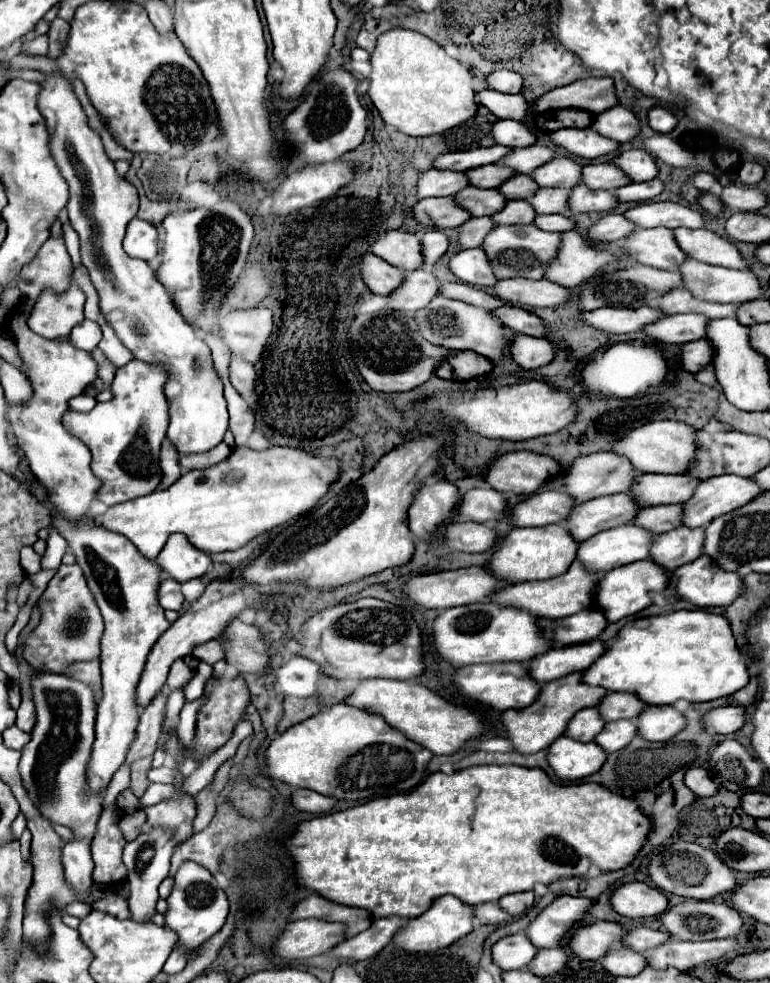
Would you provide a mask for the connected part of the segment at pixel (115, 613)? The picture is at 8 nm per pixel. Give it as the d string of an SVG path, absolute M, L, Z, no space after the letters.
M53 518L53 526L67 538L105 620L105 634L101 642L103 696L97 708L95 744L87 778L91 778L91 786L107 786L115 770L125 762L131 740L135 740L135 730L141 716L135 690L147 654L157 638L169 628L157 596L163 570L159 570L155 562L143 558L127 538L121 538L121 534L95 528L91 522L71 526L63 518Z

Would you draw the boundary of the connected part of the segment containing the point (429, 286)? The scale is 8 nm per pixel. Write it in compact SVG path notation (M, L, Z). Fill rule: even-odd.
M413 270L405 274L403 286L389 296L393 310L421 310L435 296L441 296L441 282L429 270Z

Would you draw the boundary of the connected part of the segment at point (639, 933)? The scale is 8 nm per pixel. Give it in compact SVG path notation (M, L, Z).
M635 928L631 932L627 932L627 938L623 940L623 946L635 950L635 952L645 952L649 948L657 948L661 944L665 944L671 938L671 934L667 932L659 932L659 930L649 930L649 928Z

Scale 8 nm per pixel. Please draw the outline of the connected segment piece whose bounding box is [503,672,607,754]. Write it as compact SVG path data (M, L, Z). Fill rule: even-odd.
M573 672L573 674L563 676L559 680L547 682L543 686L539 698L531 706L521 708L521 710L505 710L503 712L503 722L507 726L507 736L513 742L513 746L515 746L517 752L521 752L521 754L533 754L533 752L549 748L559 736L565 734L567 722L579 710L597 706L603 700L603 696L607 694L607 690L599 688L599 686L585 684L581 678L583 678L581 672Z

